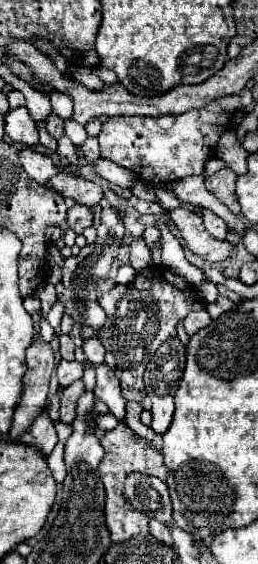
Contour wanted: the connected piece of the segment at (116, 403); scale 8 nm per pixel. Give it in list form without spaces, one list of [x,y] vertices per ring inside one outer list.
[[[99,365],[95,367],[95,371],[97,371],[97,387],[93,391],[95,397],[109,407],[109,411],[117,417],[117,421],[125,421],[127,401],[121,395],[121,385],[115,373],[109,369],[109,365]]]

